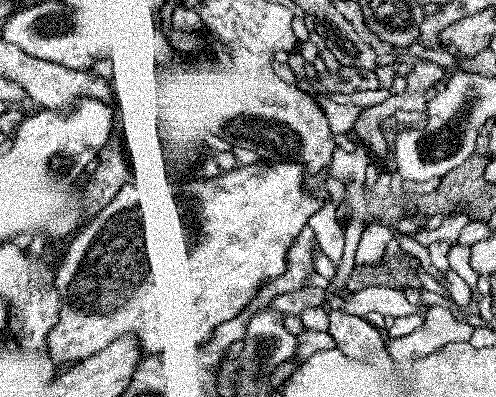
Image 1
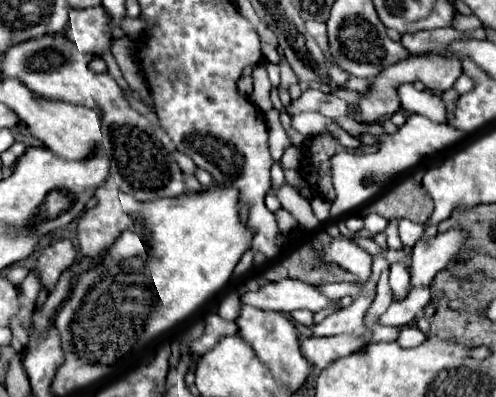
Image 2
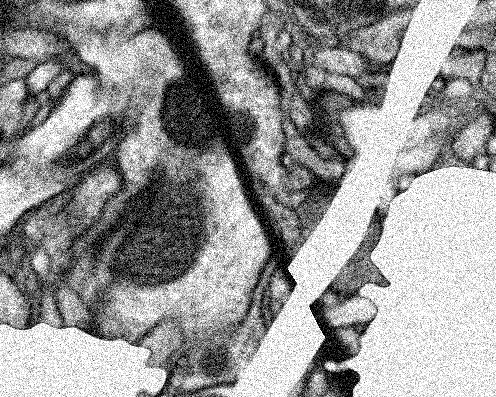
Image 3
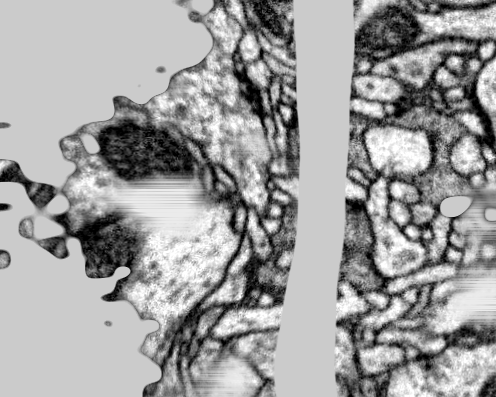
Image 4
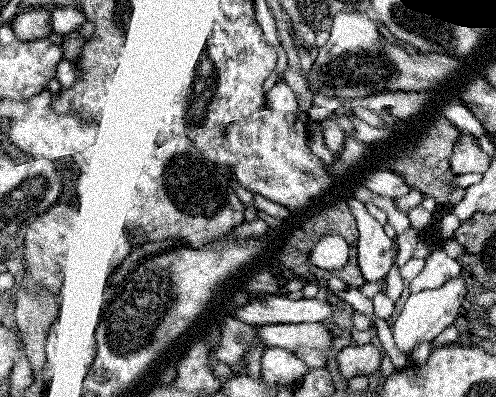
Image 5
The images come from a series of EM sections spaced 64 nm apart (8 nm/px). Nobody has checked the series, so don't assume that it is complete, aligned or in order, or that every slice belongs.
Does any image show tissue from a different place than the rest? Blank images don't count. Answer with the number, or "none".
none

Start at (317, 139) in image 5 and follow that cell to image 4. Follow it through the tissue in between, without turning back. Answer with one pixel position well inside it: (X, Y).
(269, 121)

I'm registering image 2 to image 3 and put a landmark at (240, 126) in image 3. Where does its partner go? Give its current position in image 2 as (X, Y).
(228, 163)

